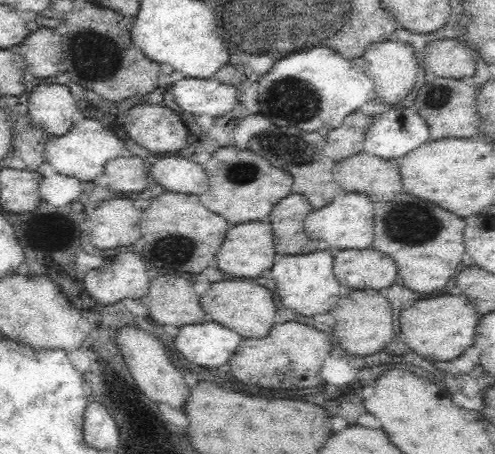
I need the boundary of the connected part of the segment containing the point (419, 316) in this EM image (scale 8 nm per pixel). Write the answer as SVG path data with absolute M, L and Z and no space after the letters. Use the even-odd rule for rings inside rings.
M441 295L435 298L423 298L411 304L401 312L401 334L407 348L423 358L439 361L451 361L461 356L469 346L473 346L477 312L465 295Z

